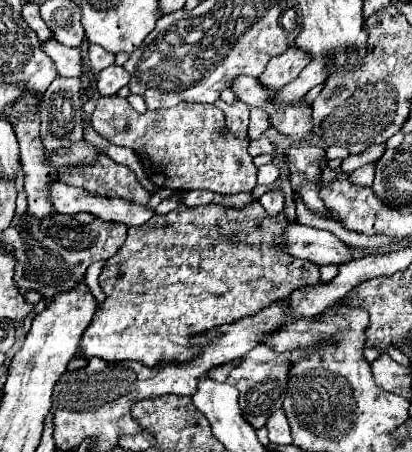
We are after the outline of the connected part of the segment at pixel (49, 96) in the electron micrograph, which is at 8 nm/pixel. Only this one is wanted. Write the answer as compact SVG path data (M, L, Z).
M56 76L50 88L42 94L42 104L40 104L40 120L42 120L40 136L48 152L56 152L58 148L72 148L78 140L84 140L80 114L82 114L80 112L80 80Z

